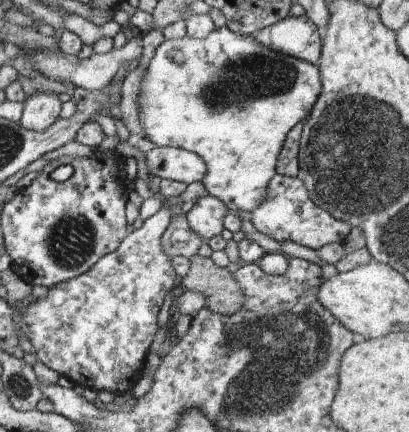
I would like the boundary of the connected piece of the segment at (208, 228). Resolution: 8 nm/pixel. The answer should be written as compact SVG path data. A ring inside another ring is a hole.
M206 193L197 200L186 217L191 230L207 242L223 232L227 212L229 212L228 208L219 198Z

